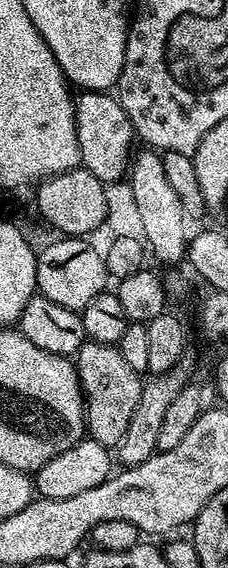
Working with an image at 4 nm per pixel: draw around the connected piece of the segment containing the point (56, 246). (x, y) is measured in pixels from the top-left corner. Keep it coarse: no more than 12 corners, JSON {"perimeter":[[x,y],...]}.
{"perimeter":[[82,238],[38,252],[37,291],[81,313],[107,291],[103,253]]}

